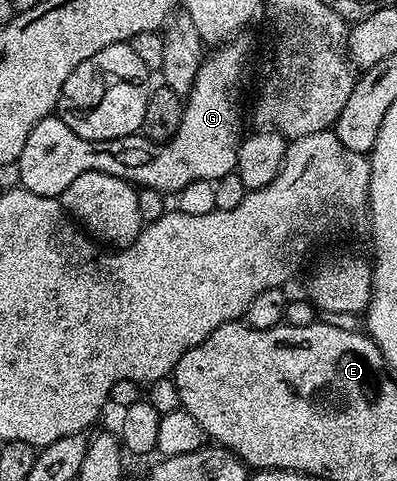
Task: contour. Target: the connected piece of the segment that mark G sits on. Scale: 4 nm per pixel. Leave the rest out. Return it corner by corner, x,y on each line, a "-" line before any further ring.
232,39
212,48
204,56
197,79
185,98
181,123
168,141
150,141
146,135
83,141
81,135
77,135
77,131
69,128
57,115
41,119
37,133
43,136
43,149
47,152
46,196
62,198
65,187
69,187
77,175
89,171
113,175
136,187
155,189
164,195
178,194
180,189
194,181
217,182
234,173
244,132
239,84
247,65
247,45
239,40

